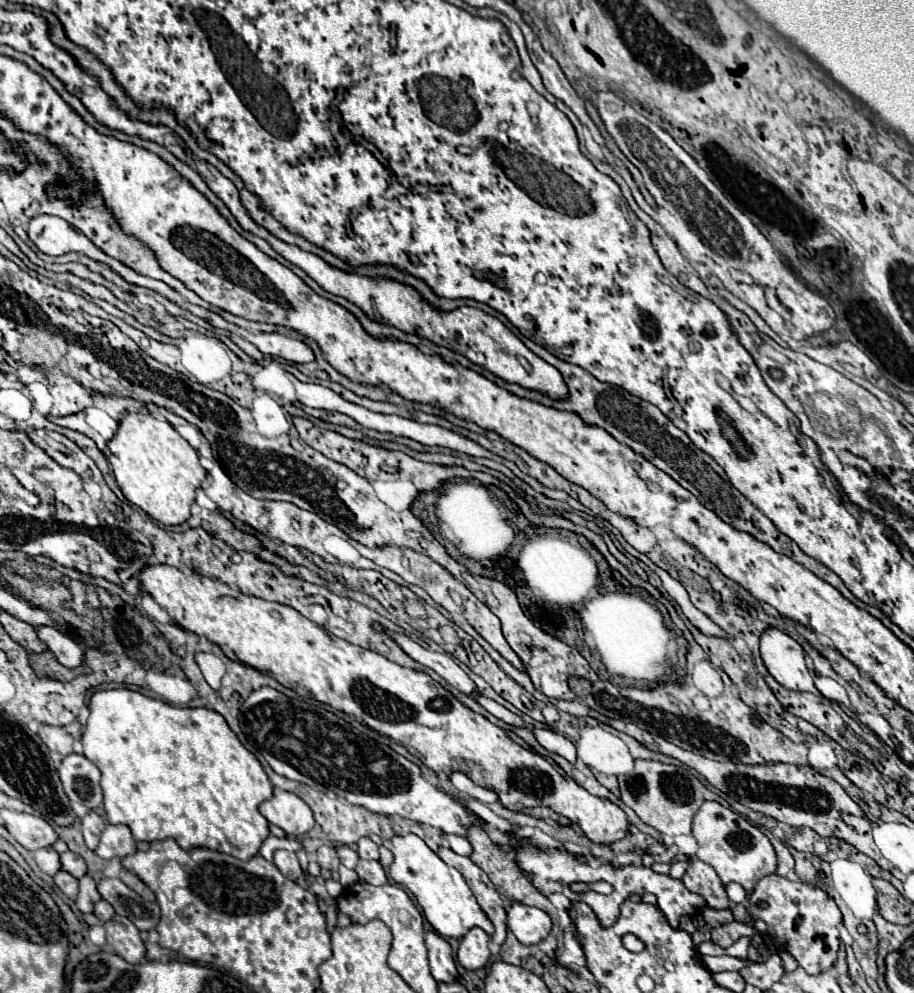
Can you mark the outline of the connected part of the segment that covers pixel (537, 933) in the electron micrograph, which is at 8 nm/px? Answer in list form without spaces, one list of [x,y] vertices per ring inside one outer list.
[[[514,902],[508,908],[508,928],[522,944],[532,946],[542,942],[550,934],[552,922],[546,912]]]

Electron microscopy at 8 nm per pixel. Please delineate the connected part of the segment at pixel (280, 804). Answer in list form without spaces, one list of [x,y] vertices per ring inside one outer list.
[[[276,790],[270,800],[264,800],[258,806],[258,810],[270,824],[280,826],[286,834],[296,838],[310,832],[314,826],[312,810],[302,798],[298,798],[292,792]]]

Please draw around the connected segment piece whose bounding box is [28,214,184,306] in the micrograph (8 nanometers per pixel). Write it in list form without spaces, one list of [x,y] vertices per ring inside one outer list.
[[[42,214],[42,216],[36,216],[36,218],[32,218],[30,220],[30,228],[28,228],[28,238],[34,242],[34,246],[40,250],[40,252],[44,252],[44,254],[48,254],[48,256],[60,256],[60,254],[66,254],[66,252],[80,252],[80,254],[84,254],[84,256],[88,256],[88,258],[92,258],[92,260],[96,260],[96,262],[102,262],[102,264],[106,264],[108,268],[112,268],[118,276],[122,276],[128,284],[134,284],[134,286],[142,286],[142,288],[150,288],[150,290],[154,290],[154,292],[158,292],[160,296],[164,296],[164,298],[168,298],[170,294],[172,294],[172,302],[174,304],[178,304],[178,306],[182,306],[182,300],[184,298],[180,298],[180,294],[176,294],[174,290],[166,290],[166,284],[162,284],[160,280],[154,280],[154,278],[144,278],[144,276],[140,276],[140,274],[136,274],[134,270],[128,270],[128,266],[120,266],[120,262],[116,262],[114,258],[110,258],[110,256],[106,256],[102,250],[98,250],[82,232],[78,232],[76,228],[72,228],[66,220],[62,220],[62,218],[58,218],[58,216],[46,216],[46,214]]]

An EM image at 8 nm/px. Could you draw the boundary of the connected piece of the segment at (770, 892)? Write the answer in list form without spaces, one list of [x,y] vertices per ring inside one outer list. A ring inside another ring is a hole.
[[[768,874],[758,880],[754,892],[748,896],[748,910],[754,918],[766,922],[768,934],[776,948],[792,954],[808,974],[818,976],[836,964],[842,944],[838,932],[842,914],[826,890],[800,880],[792,882],[784,876]]]

